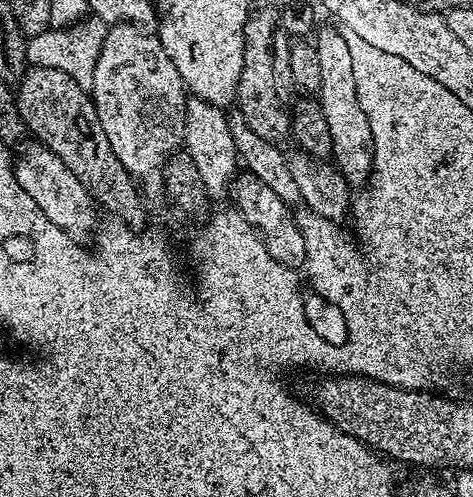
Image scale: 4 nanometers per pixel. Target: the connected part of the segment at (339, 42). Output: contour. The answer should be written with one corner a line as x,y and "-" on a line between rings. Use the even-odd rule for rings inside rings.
338,27
335,28
321,29
319,37
313,40
321,61
321,90
317,99
323,107
325,122
329,122
334,167
347,179
348,185
366,185
371,179
373,166
373,138
369,130
369,118
365,110
361,110
361,102
357,98
357,82
353,78
353,58
349,55
348,37

